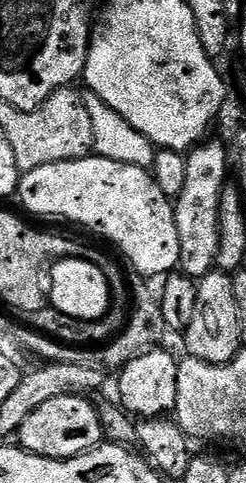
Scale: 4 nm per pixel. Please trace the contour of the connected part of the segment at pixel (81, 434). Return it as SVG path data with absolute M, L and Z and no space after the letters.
M85 396L61 397L60 399L48 399L48 403L43 403L24 419L24 423L19 427L16 434L16 441L21 448L28 453L35 453L41 457L51 457L53 461L67 461L70 457L79 457L81 453L88 453L91 449L98 448L103 444L104 434L102 431L102 414L96 408L92 400Z

